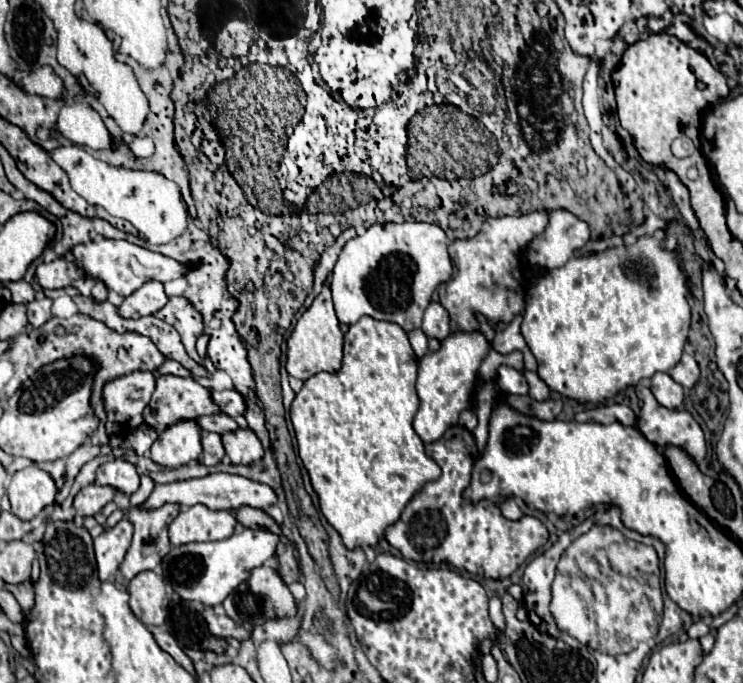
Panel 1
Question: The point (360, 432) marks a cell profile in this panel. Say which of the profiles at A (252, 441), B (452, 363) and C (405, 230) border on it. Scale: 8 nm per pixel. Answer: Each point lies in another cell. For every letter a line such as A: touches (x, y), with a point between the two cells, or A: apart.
A: apart
B: touches (418, 405)
C: touches (380, 320)

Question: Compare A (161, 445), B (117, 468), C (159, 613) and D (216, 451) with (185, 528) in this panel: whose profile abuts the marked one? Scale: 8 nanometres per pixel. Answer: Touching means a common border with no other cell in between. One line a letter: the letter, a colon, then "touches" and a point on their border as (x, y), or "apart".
A: apart
B: apart
C: apart
D: apart

